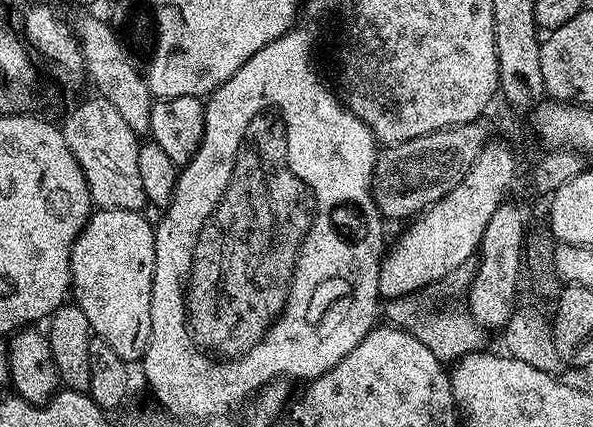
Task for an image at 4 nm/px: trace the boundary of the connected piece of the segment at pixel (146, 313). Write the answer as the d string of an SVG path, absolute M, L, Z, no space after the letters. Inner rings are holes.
M94 210L71 249L69 281L72 302L76 303L79 309L83 309L94 336L107 341L107 345L111 345L111 349L119 353L121 360L130 365L136 364L136 359L137 362L144 360L145 350L151 337L151 297L157 232L154 224L152 222L149 224L143 216L141 211Z

